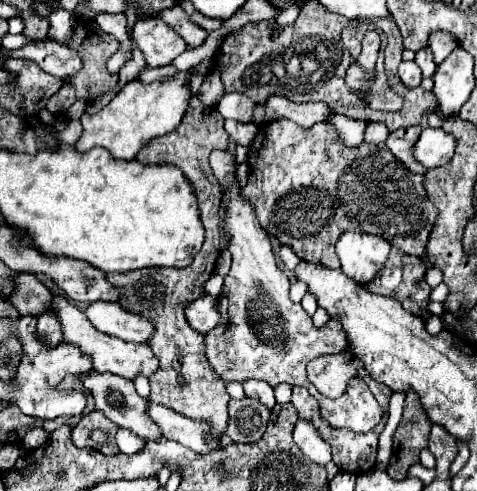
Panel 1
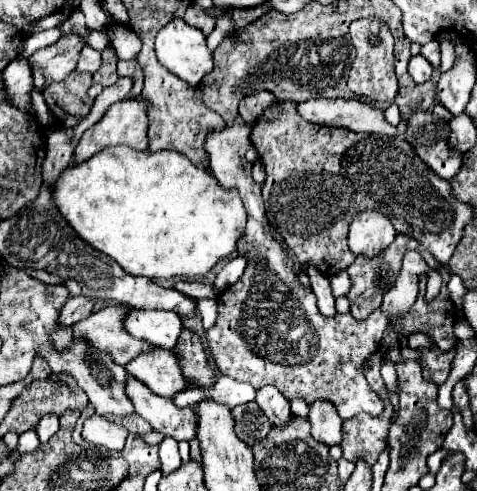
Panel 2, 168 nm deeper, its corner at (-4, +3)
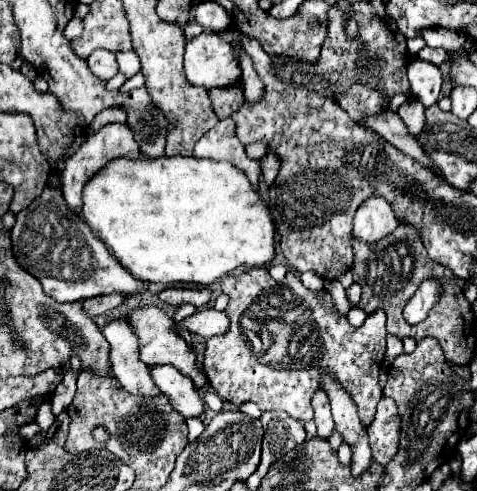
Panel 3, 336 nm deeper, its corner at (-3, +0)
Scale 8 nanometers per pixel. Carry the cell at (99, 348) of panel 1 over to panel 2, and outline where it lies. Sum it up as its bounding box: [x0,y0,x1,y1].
[124,347,186,399]

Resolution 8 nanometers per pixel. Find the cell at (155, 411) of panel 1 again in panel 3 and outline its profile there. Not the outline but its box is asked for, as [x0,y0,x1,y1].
[101,316,159,394]

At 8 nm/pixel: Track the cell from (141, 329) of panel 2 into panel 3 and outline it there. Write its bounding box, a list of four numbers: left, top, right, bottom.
[181,308,229,338]

